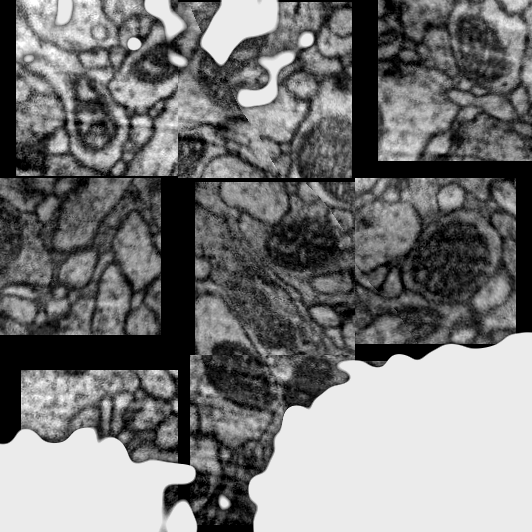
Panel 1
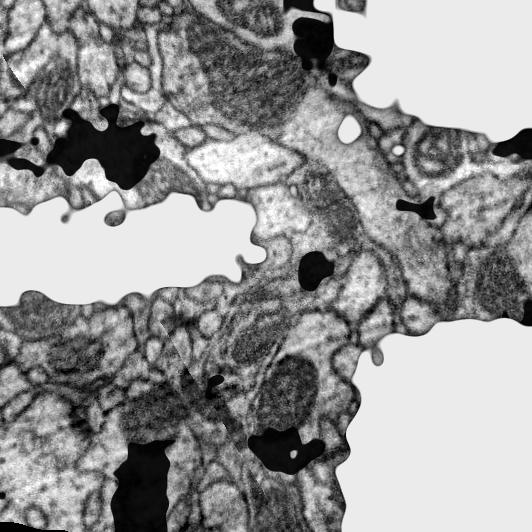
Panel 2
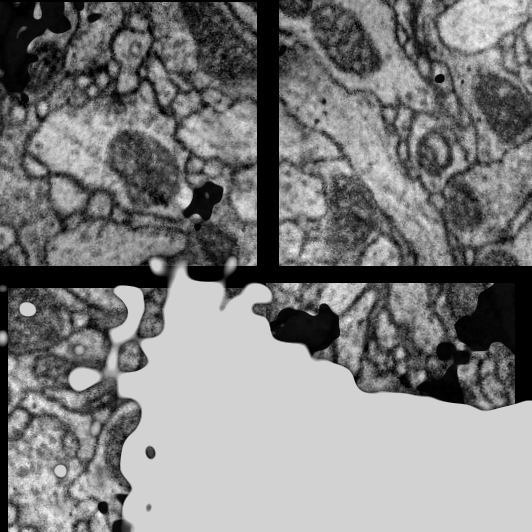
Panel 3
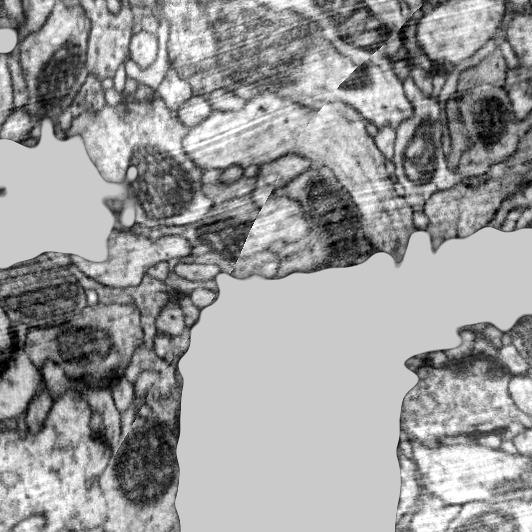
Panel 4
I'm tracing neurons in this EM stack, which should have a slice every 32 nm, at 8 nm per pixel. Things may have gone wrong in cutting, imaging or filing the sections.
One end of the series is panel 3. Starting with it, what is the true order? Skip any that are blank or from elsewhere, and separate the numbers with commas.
3, 4, 2, 1

